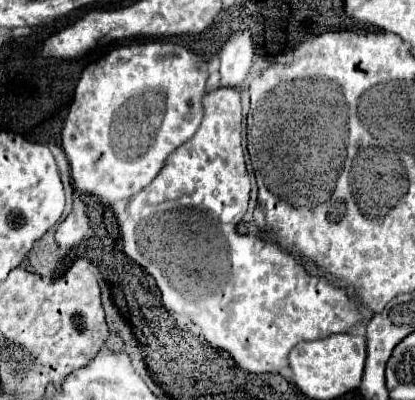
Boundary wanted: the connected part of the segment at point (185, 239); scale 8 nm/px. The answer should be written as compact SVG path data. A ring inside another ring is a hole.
M219 87L215 91L209 91L203 99L203 107L205 107L205 115L203 115L203 123L197 129L197 133L183 143L181 147L175 149L175 153L167 159L165 167L161 169L161 173L143 189L139 191L135 197L129 199L127 203L127 219L121 227L123 233L123 251L127 253L129 259L133 259L139 267L143 267L157 283L159 291L161 291L161 303L163 307L167 307L169 313L177 313L177 315L185 315L193 321L193 325L197 325L201 329L201 337L211 343L213 347L219 347L223 351L227 351L235 363L245 369L247 373L283 373L289 367L287 361L287 353L301 341L311 341L311 339L321 339L321 337L329 337L333 333L347 333L355 323L359 323L363 317L359 313L359 309L355 307L353 299L349 299L349 295L335 287L331 281L323 279L323 277L313 277L307 275L303 265L299 263L299 259L295 255L289 255L289 251L281 249L278 243L267 243L253 235L239 235L237 233L237 225L243 219L245 211L247 211L247 203L249 203L249 191L251 191L251 181L247 175L247 167L245 157L243 157L243 139L242 139L242 104L239 99L239 91L233 87ZM227 281L231 281L231 285L227 287L227 291L231 293L231 299L217 299L217 293L223 293L223 285L227 285Z

